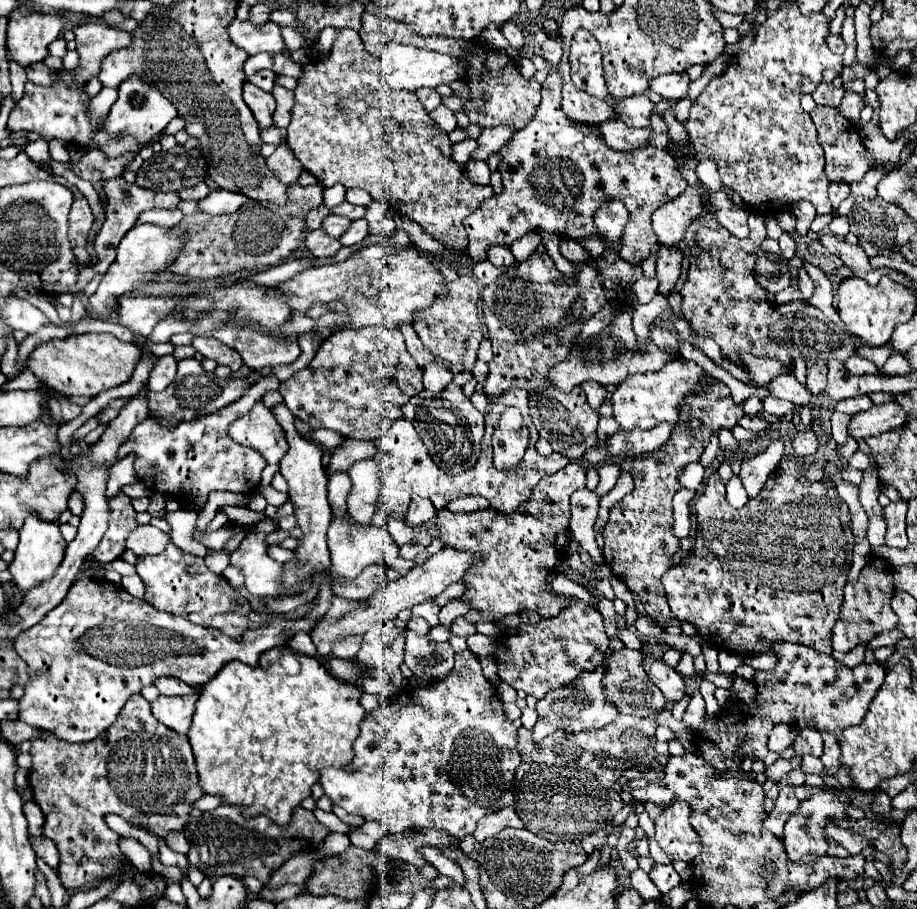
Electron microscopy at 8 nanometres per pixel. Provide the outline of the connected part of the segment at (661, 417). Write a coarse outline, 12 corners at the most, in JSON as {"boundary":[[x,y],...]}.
{"boundary":[[686,359],[632,375],[612,395],[622,431],[678,423],[704,371]]}

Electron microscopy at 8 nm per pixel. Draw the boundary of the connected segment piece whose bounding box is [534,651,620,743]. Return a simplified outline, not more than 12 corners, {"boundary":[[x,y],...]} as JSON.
{"boundary":[[608,655],[536,703],[536,743],[620,715],[606,699]]}

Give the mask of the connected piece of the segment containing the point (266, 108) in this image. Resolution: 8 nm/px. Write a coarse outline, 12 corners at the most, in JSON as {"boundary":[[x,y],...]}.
{"boundary":[[246,81],[244,101],[260,129],[272,127],[276,109],[272,93]]}

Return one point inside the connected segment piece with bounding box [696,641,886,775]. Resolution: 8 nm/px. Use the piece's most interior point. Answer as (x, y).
(808, 689)

